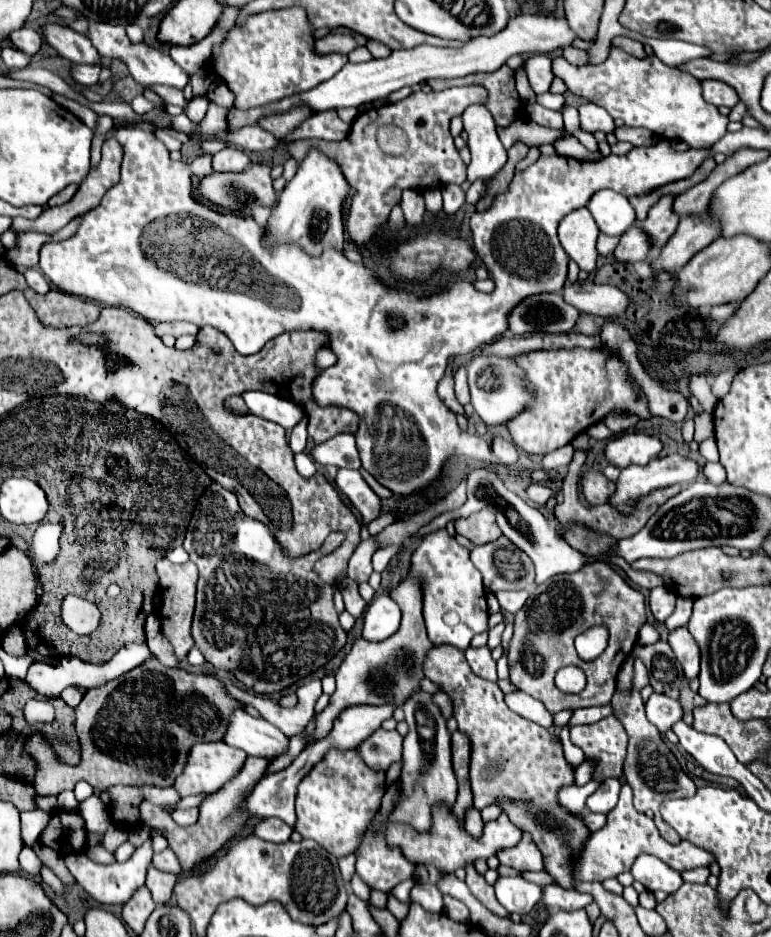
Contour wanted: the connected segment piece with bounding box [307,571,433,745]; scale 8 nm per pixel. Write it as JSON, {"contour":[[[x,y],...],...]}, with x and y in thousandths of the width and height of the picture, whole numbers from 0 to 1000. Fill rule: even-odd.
{"contour":[[[533,609],[507,629],[502,629],[507,639],[515,641],[515,646],[523,652],[520,669],[512,678],[507,678],[499,684],[460,684],[455,697],[447,701],[437,716],[437,735],[427,746],[427,752],[411,763],[409,767],[409,780],[403,787],[398,787],[398,795],[411,793],[419,789],[429,776],[435,765],[455,755],[455,752],[502,752],[510,750],[515,755],[523,752],[523,748],[536,742],[543,735],[543,725],[549,725],[549,703],[551,697],[562,691],[562,686],[554,682],[551,665],[549,665],[549,624],[541,618],[541,614],[533,614]]]}

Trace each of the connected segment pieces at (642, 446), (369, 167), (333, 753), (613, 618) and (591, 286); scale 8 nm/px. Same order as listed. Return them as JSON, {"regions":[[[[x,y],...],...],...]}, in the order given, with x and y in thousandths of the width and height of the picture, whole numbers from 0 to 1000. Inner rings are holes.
{"regions":[[[[813,462],[792,469],[785,477],[785,488],[790,494],[811,501],[816,496],[839,496],[860,479],[860,473],[837,462]]],[[[588,93],[577,97],[559,99],[536,99],[518,110],[502,110],[497,114],[481,114],[458,129],[450,148],[440,153],[427,150],[383,150],[370,155],[380,170],[390,172],[398,165],[398,159],[414,157],[424,165],[435,168],[442,174],[442,180],[460,206],[455,212],[455,223],[450,232],[450,247],[460,259],[473,259],[484,253],[486,242],[499,238],[507,223],[520,215],[523,202],[543,202],[569,197],[598,197],[606,189],[606,176],[598,172],[595,161],[590,159],[588,146],[582,142],[582,129],[590,123],[598,123],[611,110],[629,110],[632,97],[626,93]],[[492,133],[515,133],[525,140],[530,157],[523,165],[502,165],[489,155],[489,136]]],[[[427,799],[424,806],[388,834],[385,840],[385,887],[393,891],[393,895],[411,898],[419,906],[424,906],[435,915],[447,915],[466,904],[466,895],[476,887],[479,878],[484,876],[484,870],[494,861],[494,853],[499,846],[499,825],[497,823],[481,823],[476,816],[471,816],[471,810],[463,799]]],[[[767,601],[748,612],[720,614],[717,624],[722,624],[722,631],[717,633],[715,618],[704,624],[696,624],[686,635],[684,644],[668,654],[668,673],[660,684],[658,697],[663,729],[673,737],[681,737],[689,744],[699,746],[717,763],[730,757],[746,759],[751,755],[790,752],[798,740],[800,718],[826,688],[826,676],[839,663],[837,637],[829,631],[818,629],[790,601]],[[772,667],[790,669],[790,688],[772,705],[756,705],[754,701],[748,701],[743,682]],[[720,705],[733,708],[720,710]],[[733,710],[746,710],[759,716],[761,731],[754,740],[741,742],[722,735],[717,725],[720,718]]],[[[743,302],[730,306],[730,317],[743,328],[751,328],[756,334],[777,336],[777,338],[795,338],[811,334],[816,328],[816,317],[795,306],[795,304],[774,304],[774,302]]]]}

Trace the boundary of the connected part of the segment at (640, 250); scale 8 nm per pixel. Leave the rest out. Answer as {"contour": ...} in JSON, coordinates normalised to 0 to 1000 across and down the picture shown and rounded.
{"contour":[[[818,242],[816,247],[811,247],[805,251],[805,257],[798,266],[798,274],[803,279],[816,279],[816,281],[824,281],[824,279],[834,279],[844,266],[844,257],[839,253],[837,247],[831,247],[829,242]]]}

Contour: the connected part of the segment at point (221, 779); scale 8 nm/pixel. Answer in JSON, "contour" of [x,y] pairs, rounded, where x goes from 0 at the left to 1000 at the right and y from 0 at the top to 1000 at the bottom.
{"contour":[[[289,791],[256,793],[243,804],[243,814],[237,816],[237,825],[232,827],[232,831],[227,831],[224,842],[232,846],[232,851],[243,851],[243,848],[274,848],[274,846],[284,844],[310,823],[310,819],[315,819],[318,808],[320,806],[318,806],[315,799],[300,797],[300,795],[289,793]]]}

